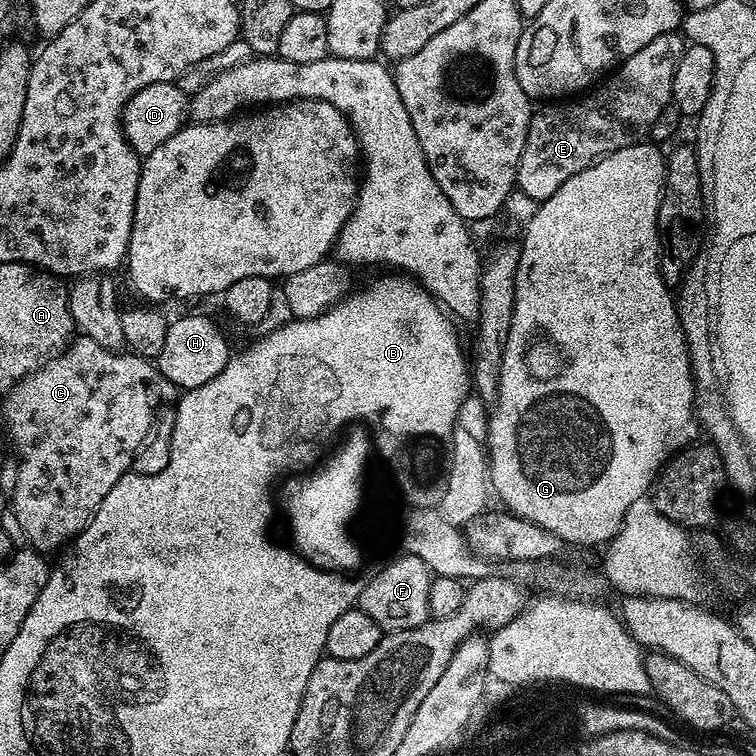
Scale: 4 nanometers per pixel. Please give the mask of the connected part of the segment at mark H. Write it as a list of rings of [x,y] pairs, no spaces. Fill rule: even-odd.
[[[180,316],[173,319],[166,330],[162,354],[154,363],[169,385],[177,384],[180,390],[206,386],[210,378],[218,378],[230,355],[224,332],[208,316]]]

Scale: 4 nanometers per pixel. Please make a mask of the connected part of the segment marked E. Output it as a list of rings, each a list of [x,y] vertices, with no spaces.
[[[679,31],[658,34],[654,42],[642,46],[638,54],[625,60],[603,83],[593,87],[587,94],[579,98],[568,98],[563,102],[548,102],[541,107],[544,108],[541,112],[540,109],[533,111],[526,134],[526,146],[522,150],[522,158],[516,171],[516,188],[537,202],[545,200],[550,198],[550,194],[554,194],[554,190],[558,190],[558,186],[562,186],[562,182],[566,182],[566,178],[578,174],[578,170],[586,170],[586,166],[614,150],[622,150],[643,141],[651,133],[654,122],[658,122],[658,114],[662,114],[662,110],[672,104],[674,72],[678,70],[678,62],[685,47],[685,37]]]

